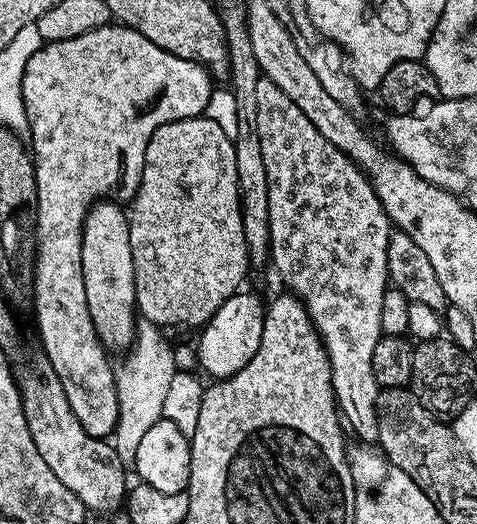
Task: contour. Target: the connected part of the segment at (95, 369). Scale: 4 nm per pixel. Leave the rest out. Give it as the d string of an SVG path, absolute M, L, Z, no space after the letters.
M108 26L89 30L89 34L81 34L77 38L69 38L65 42L44 43L42 48L29 58L29 66L25 66L23 80L23 100L27 110L30 131L35 134L35 148L39 151L39 160L37 156L37 167L35 170L35 243L37 251L35 253L35 278L33 281L33 301L35 300L35 324L39 327L39 340L45 358L53 366L65 394L69 398L69 406L85 426L85 430L91 436L107 438L115 430L115 423L118 420L118 386L116 384L116 369L107 361L109 356L108 349L103 347L99 341L99 336L95 332L93 322L89 318L89 306L85 302L85 286L83 285L83 271L81 270L81 246L83 245L83 220L87 217L87 211L91 205L102 201L115 188L114 199L119 202L130 202L135 199L135 192L141 182L143 173L143 159L145 150L149 146L149 138L161 126L165 126L174 120L184 120L194 116L202 116L206 110L206 103L213 91L213 77L207 69L202 68L197 62L189 62L185 58L177 58L161 46L153 46L149 38L145 38L135 28L124 28L122 26Z

